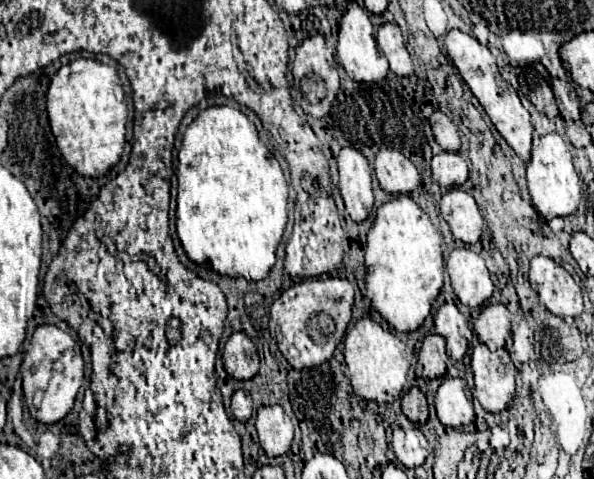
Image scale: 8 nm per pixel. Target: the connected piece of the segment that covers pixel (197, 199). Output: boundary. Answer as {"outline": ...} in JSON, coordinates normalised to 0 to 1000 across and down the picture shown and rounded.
{"outline":[[[355,221],[355,225],[342,230],[315,263],[315,271],[311,271],[308,305],[301,313],[298,376],[301,376],[301,405],[298,405],[298,493],[301,493],[305,514],[308,514],[311,530],[318,534],[318,543],[325,543],[332,551],[352,551],[372,576],[389,576],[389,580],[409,576],[416,589],[436,589],[436,585],[449,580],[453,568],[456,568],[456,559],[463,555],[463,522],[466,522],[466,514],[473,505],[473,493],[480,484],[480,472],[483,472],[483,380],[480,380],[480,367],[476,367],[476,355],[473,355],[470,338],[446,309],[446,301],[436,292],[426,255],[419,255],[419,246],[409,234],[402,234],[399,225],[389,225],[389,221]]]}

